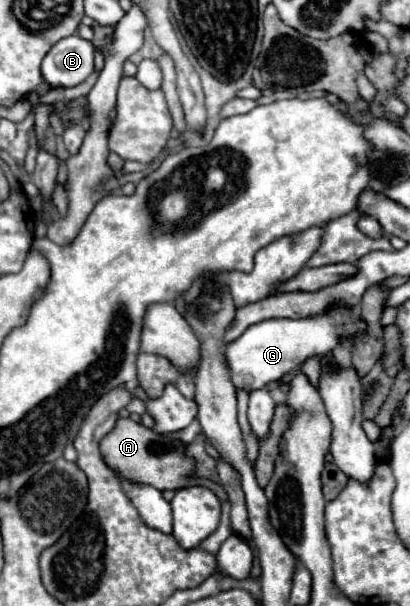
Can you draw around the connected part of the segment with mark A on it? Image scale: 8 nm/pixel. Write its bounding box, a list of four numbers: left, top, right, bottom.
[101,419,228,501]

